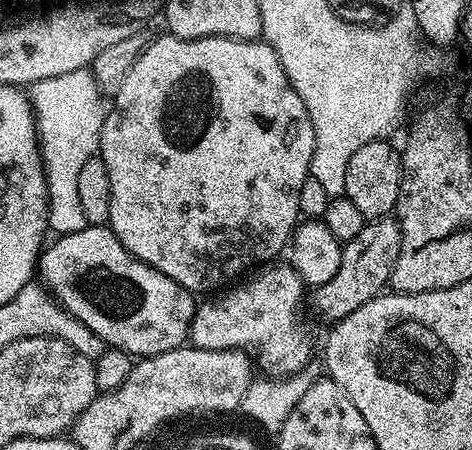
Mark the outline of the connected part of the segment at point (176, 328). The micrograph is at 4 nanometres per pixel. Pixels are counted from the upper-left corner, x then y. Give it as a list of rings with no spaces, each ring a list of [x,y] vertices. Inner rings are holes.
[[[89,225],[78,233],[62,235],[43,248],[38,267],[44,270],[43,282],[57,303],[61,304],[86,329],[90,329],[97,340],[109,348],[127,351],[133,357],[151,357],[185,346],[192,329],[192,318],[198,303],[193,292],[178,281],[166,277],[158,269],[143,263],[124,248],[112,228],[107,225]]]

